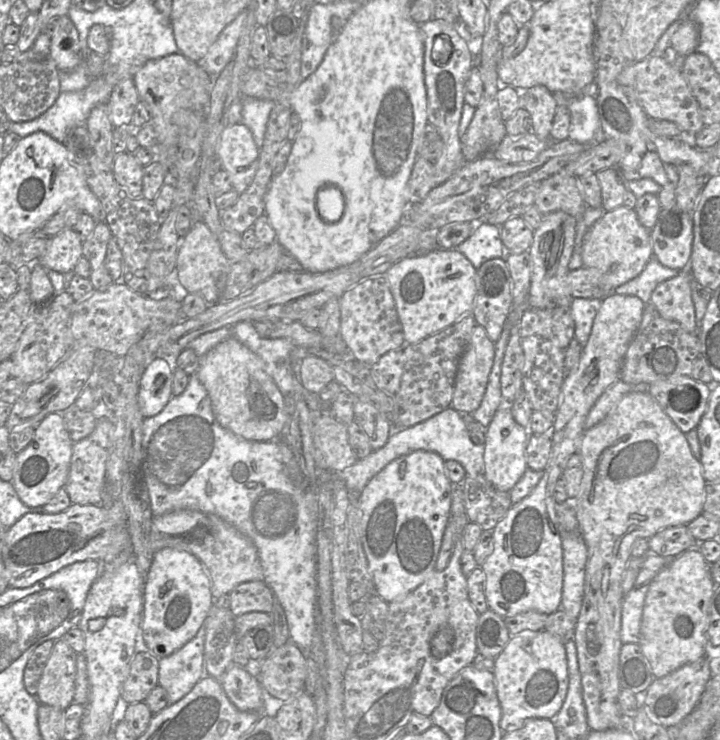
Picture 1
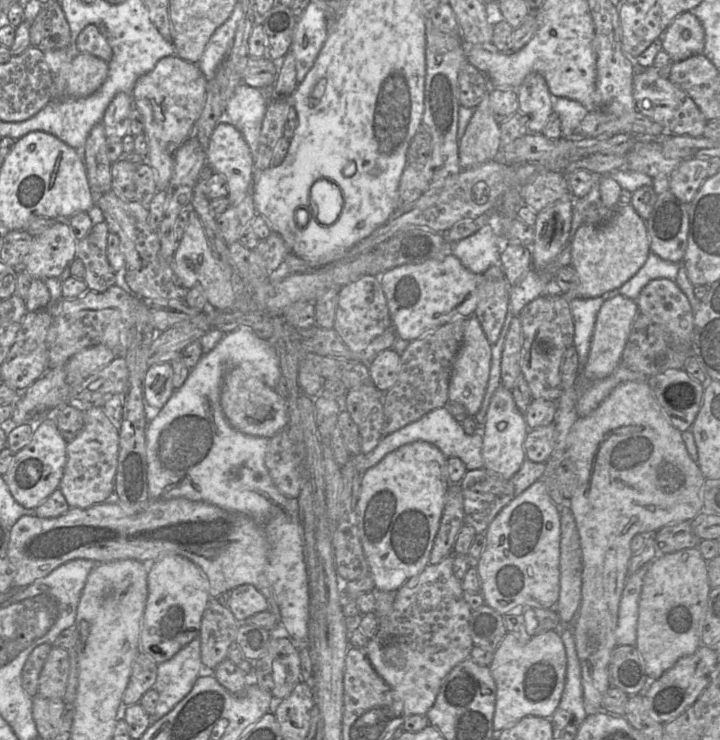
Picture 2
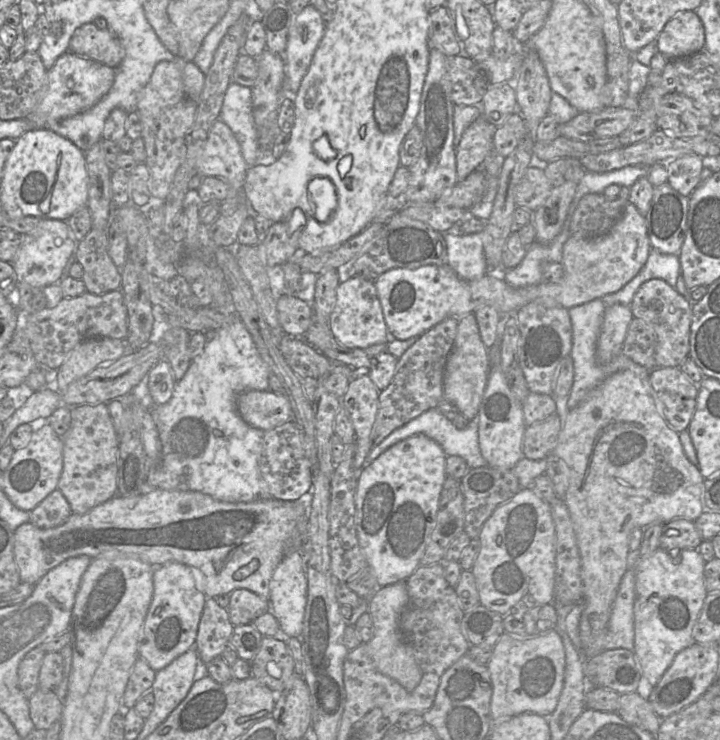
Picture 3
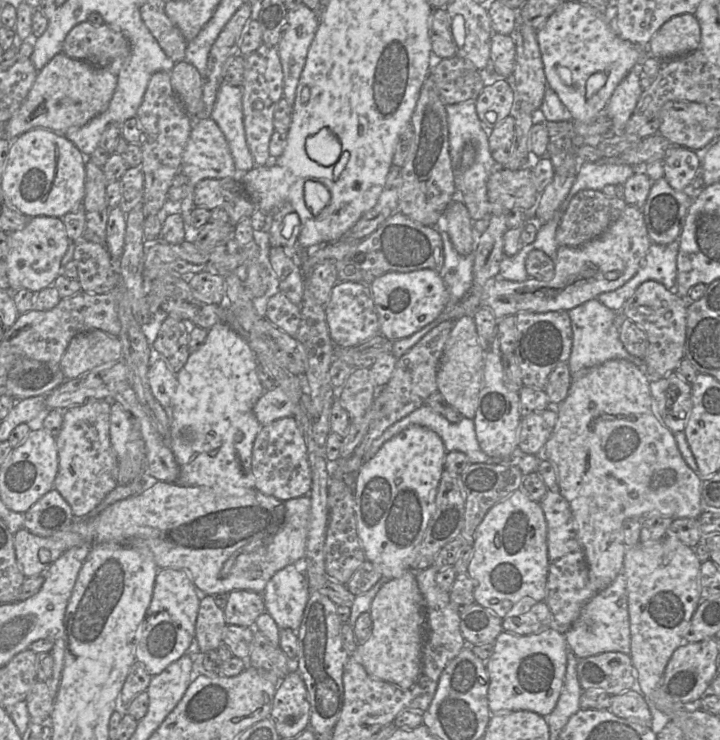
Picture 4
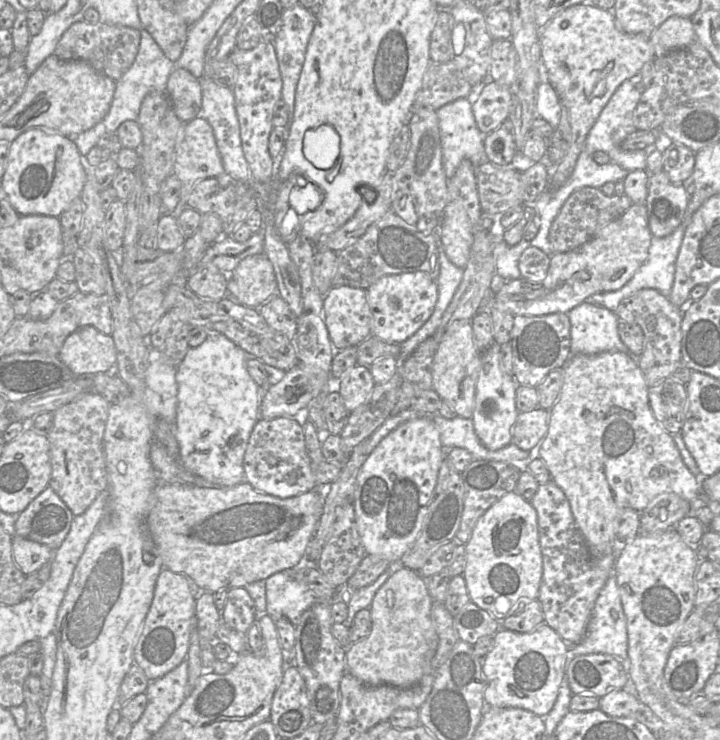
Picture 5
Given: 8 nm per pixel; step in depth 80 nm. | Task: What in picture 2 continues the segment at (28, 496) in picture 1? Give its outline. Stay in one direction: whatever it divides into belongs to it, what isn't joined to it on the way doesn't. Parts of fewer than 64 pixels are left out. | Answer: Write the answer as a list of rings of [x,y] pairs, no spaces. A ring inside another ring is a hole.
[[[47,416],[34,431],[29,444],[15,453],[3,479],[20,505],[36,509],[59,487],[67,462],[67,443],[60,434],[54,417]]]

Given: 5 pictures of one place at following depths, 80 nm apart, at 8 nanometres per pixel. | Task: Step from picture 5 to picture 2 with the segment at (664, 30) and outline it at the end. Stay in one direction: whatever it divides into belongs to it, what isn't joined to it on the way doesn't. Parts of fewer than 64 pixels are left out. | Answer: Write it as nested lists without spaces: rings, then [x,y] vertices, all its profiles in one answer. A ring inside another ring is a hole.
[[[691,12],[676,17],[662,34],[662,49],[674,62],[701,54],[704,48],[704,28]]]

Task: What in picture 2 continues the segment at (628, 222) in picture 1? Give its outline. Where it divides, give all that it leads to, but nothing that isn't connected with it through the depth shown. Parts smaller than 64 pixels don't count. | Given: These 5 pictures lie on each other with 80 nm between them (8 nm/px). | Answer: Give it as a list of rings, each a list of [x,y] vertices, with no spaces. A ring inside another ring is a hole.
[[[631,204],[617,205],[614,216],[606,223],[583,223],[577,229],[571,242],[571,266],[579,276],[579,284],[561,296],[568,301],[574,298],[595,298],[620,288],[639,271],[650,253],[646,221]]]

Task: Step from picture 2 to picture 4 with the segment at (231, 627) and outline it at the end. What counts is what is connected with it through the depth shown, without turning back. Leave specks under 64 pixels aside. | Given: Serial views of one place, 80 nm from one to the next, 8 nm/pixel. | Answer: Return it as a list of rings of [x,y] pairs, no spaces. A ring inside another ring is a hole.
[[[206,595],[201,598],[195,626],[194,649],[201,653],[216,651],[222,643],[225,626],[224,609],[216,605],[213,596]]]

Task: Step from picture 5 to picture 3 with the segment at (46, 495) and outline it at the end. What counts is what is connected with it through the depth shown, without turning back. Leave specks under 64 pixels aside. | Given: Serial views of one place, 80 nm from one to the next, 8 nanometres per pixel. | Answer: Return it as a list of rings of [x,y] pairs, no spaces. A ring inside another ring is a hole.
[[[55,489],[30,511],[29,522],[42,529],[54,528],[62,525],[71,514],[67,499]]]

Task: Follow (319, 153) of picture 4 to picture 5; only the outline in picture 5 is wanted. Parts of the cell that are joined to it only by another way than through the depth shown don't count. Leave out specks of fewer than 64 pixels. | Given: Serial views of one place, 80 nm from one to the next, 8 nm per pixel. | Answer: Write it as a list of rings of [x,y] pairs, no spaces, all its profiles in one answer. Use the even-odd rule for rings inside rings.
[[[330,124],[308,129],[303,139],[303,152],[317,169],[330,169],[340,154],[340,136]]]

